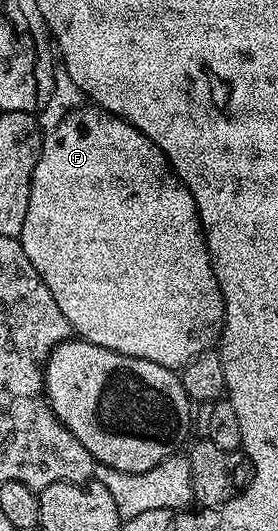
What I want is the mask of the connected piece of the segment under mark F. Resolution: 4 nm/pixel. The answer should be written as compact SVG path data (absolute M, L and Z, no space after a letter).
M82 105L78 107L77 110L69 112L63 121L59 121L59 125L54 131L48 132L48 134L42 138L41 156L37 159L35 173L31 177L31 193L27 201L27 217L23 221L23 229L21 230L19 238L23 245L23 253L27 253L27 261L31 261L31 265L35 265L35 273L39 273L39 277L47 285L47 289L51 289L51 297L55 297L55 305L59 305L59 310L62 311L63 317L67 317L70 328L72 328L80 338L86 339L88 343L94 343L103 349L111 349L115 353L123 353L127 357L139 357L147 361L155 361L155 365L163 365L170 369L185 367L187 361L191 361L191 357L199 357L199 353L212 351L218 346L221 331L225 328L225 302L221 296L219 281L215 277L213 266L209 260L209 250L205 244L205 232L201 229L201 218L197 212L195 197L191 197L191 193L182 185L180 177L177 176L172 167L169 166L169 158L166 157L142 131L135 129L130 123L123 121L119 116L113 115L110 111L104 111L102 107L96 105Z

